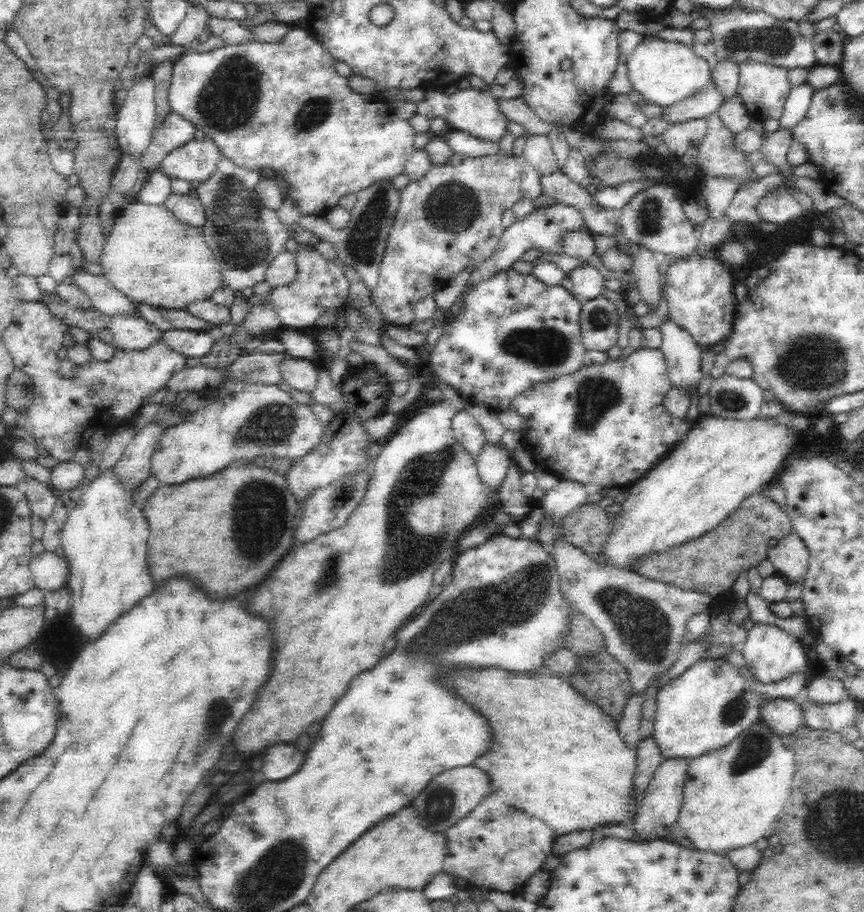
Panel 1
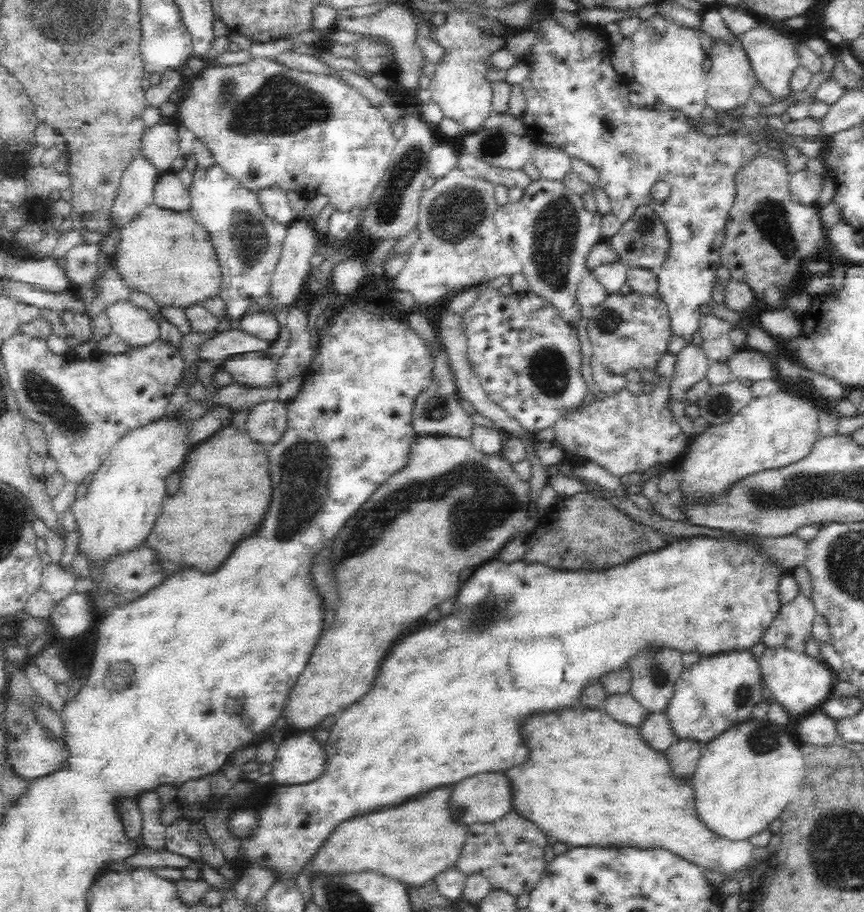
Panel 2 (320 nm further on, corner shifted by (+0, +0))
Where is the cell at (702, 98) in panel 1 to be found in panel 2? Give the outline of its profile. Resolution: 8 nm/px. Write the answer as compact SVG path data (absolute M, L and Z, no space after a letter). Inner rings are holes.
M715 40L710 52L709 58L712 60L712 68L705 76L707 82L705 99L706 104L718 114L738 108L744 102L748 102L751 99L752 88L758 85L758 77L755 77L755 71L751 69L751 63L745 54L743 45L738 45L739 43L740 41L737 42L737 40L729 43Z

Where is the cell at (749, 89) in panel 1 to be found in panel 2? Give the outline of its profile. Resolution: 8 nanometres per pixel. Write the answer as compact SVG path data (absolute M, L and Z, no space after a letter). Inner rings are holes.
M762 23L741 34L740 43L750 60L751 69L755 71L755 77L758 77L758 84L775 96L776 101L794 94L793 90L789 90L789 82L796 68L800 67L796 47L796 43L800 42L798 34L792 36L789 30L773 28Z

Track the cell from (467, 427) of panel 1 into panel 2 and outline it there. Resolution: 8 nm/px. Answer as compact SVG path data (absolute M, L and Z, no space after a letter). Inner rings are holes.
M440 342L439 352L434 358L434 370L432 370L432 380L428 388L414 400L414 410L412 412L412 427L419 436L422 435L442 435L460 438L469 438L472 432L474 421L460 405L460 398L454 382L453 372L449 364L445 346Z

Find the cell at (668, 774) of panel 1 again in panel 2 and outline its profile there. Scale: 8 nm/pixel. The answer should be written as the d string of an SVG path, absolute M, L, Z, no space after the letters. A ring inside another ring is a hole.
M679 739L679 742L672 744L665 752L672 773L682 781L690 780L698 766L703 748L699 742L692 742L688 739Z

